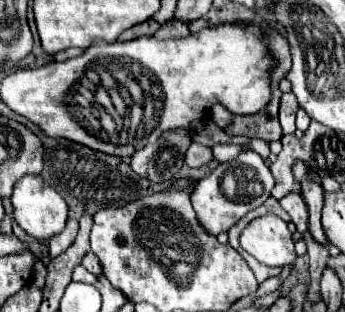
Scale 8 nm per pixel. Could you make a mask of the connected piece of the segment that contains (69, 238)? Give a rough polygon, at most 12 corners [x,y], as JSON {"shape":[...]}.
{"shape":[[68,220],[66,228],[50,238],[48,256],[62,254],[76,238],[78,220]]}

